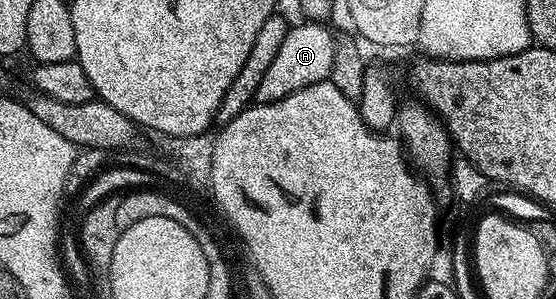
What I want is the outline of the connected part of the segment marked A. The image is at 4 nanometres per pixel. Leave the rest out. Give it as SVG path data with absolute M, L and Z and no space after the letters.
M321 22L301 23L290 27L283 46L279 46L279 54L275 54L271 66L261 75L256 103L279 102L279 98L287 98L287 94L295 94L295 90L303 90L303 86L315 86L315 82L329 79L335 55L334 33L329 33Z

